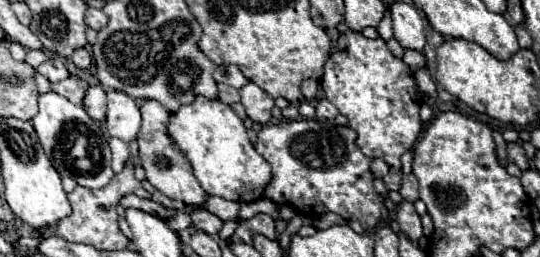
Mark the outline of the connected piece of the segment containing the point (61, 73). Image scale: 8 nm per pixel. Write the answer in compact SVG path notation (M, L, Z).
M58 57L48 59L46 63L42 63L42 65L38 67L38 73L40 73L40 75L44 75L46 79L56 79L56 81L66 79L66 77L70 75L70 73L68 73L68 69L64 67L62 59L58 59Z

